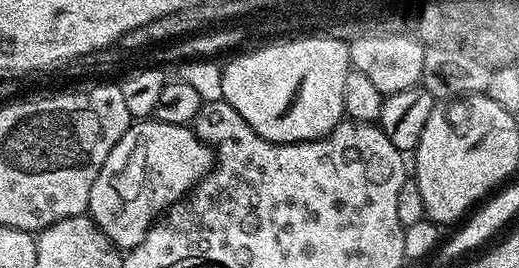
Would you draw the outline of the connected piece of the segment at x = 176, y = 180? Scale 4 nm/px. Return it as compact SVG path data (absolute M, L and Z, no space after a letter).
M144 118L139 122L133 122L126 130L126 134L122 134L122 138L118 138L118 142L110 150L110 154L106 158L106 162L102 162L102 170L98 170L98 178L94 178L94 186L90 190L90 202L88 203L87 215L92 217L92 221L112 239L112 243L121 250L127 250L138 246L138 242L142 242L142 238L146 238L148 229L160 219L161 215L168 211L172 205L176 204L185 196L191 193L192 189L212 171L214 167L214 152L204 141L200 140L195 131L186 124L167 124L155 118Z

